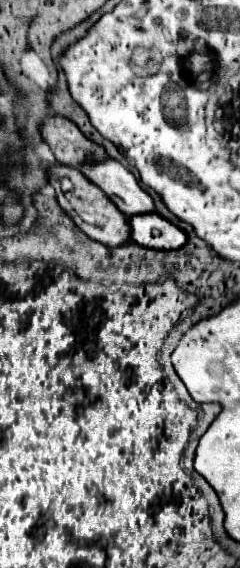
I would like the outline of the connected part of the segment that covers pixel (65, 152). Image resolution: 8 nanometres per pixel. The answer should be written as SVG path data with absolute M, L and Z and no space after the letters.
M52 115L42 121L40 127L42 139L50 145L52 153L56 155L56 161L62 165L74 165L78 167L80 161L88 155L106 157L104 149L88 141L80 129L66 117Z

